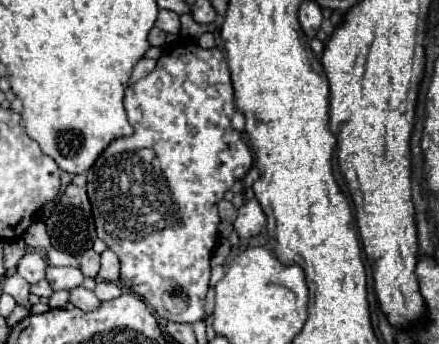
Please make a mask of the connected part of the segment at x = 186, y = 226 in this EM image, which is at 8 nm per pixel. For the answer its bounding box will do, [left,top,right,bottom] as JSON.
[87,43,253,323]

